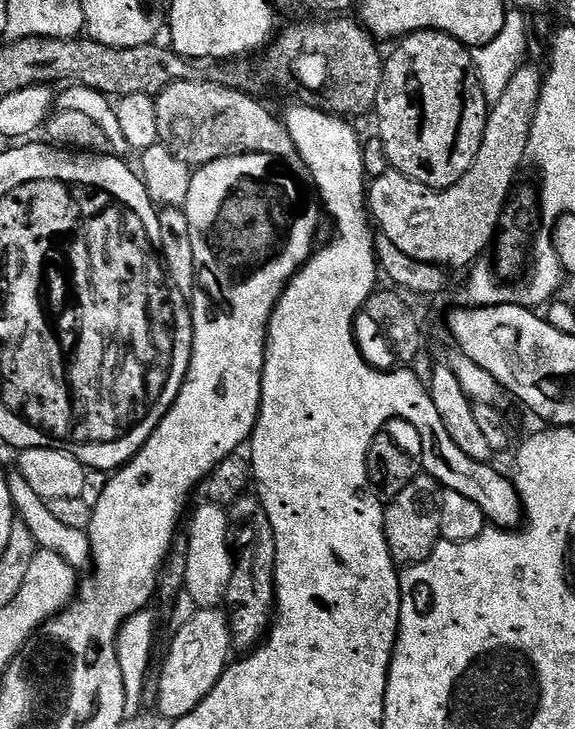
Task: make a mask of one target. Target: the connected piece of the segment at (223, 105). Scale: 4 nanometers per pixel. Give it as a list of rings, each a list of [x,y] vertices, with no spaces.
[[[207,78],[174,82],[155,97],[160,140],[189,166],[209,164],[247,152],[275,156],[285,162],[295,161],[296,147],[283,119],[256,100],[259,99],[255,95],[215,84]]]

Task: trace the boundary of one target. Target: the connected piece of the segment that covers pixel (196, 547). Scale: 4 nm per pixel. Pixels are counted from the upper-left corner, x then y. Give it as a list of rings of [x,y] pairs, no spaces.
[[[207,502],[201,504],[201,508],[192,516],[192,525],[186,529],[188,557],[184,579],[184,592],[191,598],[197,609],[216,608],[225,603],[234,563],[234,552],[230,547],[230,521],[227,511],[219,504]]]

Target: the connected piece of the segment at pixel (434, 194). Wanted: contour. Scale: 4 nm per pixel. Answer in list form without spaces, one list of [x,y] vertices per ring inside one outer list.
[[[528,67],[518,69],[502,98],[491,105],[478,158],[457,184],[443,190],[427,188],[401,172],[390,170],[367,185],[366,207],[375,227],[402,254],[453,270],[475,265],[487,248],[489,251],[500,226],[504,204],[517,183],[516,175],[524,160],[526,164],[532,119],[544,85],[544,72]]]

